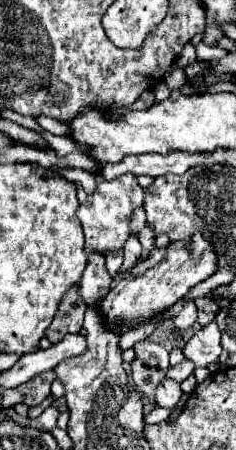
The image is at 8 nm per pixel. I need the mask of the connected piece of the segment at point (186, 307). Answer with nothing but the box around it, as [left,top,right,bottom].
[173,301,197,329]

